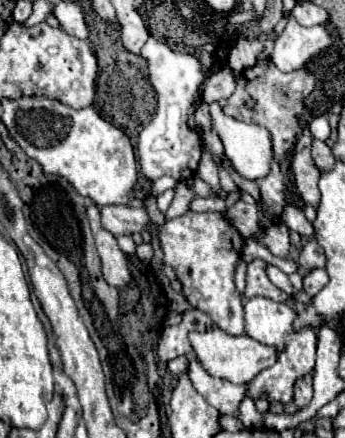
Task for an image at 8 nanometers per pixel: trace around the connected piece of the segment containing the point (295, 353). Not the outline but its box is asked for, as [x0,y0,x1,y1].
[245,297,317,403]

